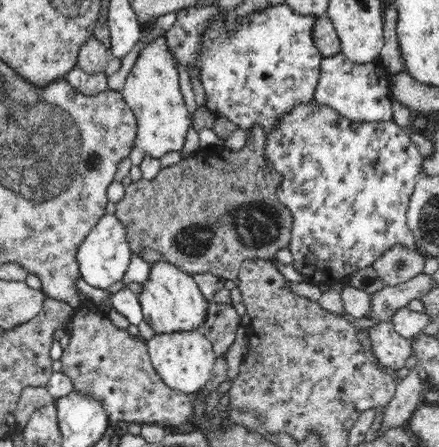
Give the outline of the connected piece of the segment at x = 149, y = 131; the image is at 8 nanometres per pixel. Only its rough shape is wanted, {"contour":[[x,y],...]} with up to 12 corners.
{"contour":[[166,30],[139,51],[121,93],[135,146],[182,150],[191,114]]}

